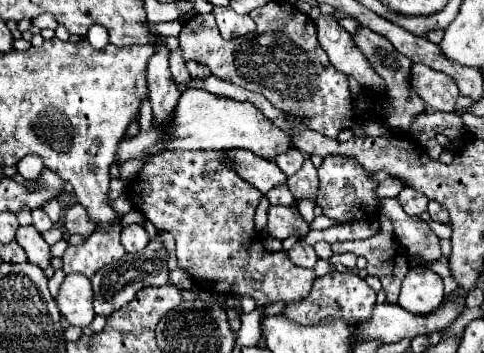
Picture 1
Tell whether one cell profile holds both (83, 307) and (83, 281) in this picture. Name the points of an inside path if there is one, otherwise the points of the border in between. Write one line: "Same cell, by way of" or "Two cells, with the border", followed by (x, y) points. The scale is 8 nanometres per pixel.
Same cell, by way of (83, 294)

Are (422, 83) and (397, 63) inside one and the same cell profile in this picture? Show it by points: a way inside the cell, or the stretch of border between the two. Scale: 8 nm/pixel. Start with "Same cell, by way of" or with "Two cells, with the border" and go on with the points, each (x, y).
Two cells, with the border (414, 63), (411, 66), (409, 84), (417, 93), (417, 96), (423, 99), (423, 102), (425, 102), (429, 110)

